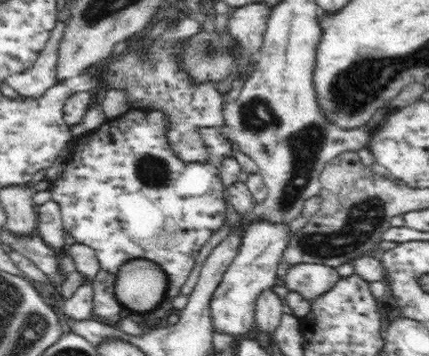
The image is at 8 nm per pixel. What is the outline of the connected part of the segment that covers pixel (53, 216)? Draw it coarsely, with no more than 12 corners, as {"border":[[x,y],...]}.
{"border":[[55,201],[37,205],[37,228],[52,250],[65,253],[66,233]]}

